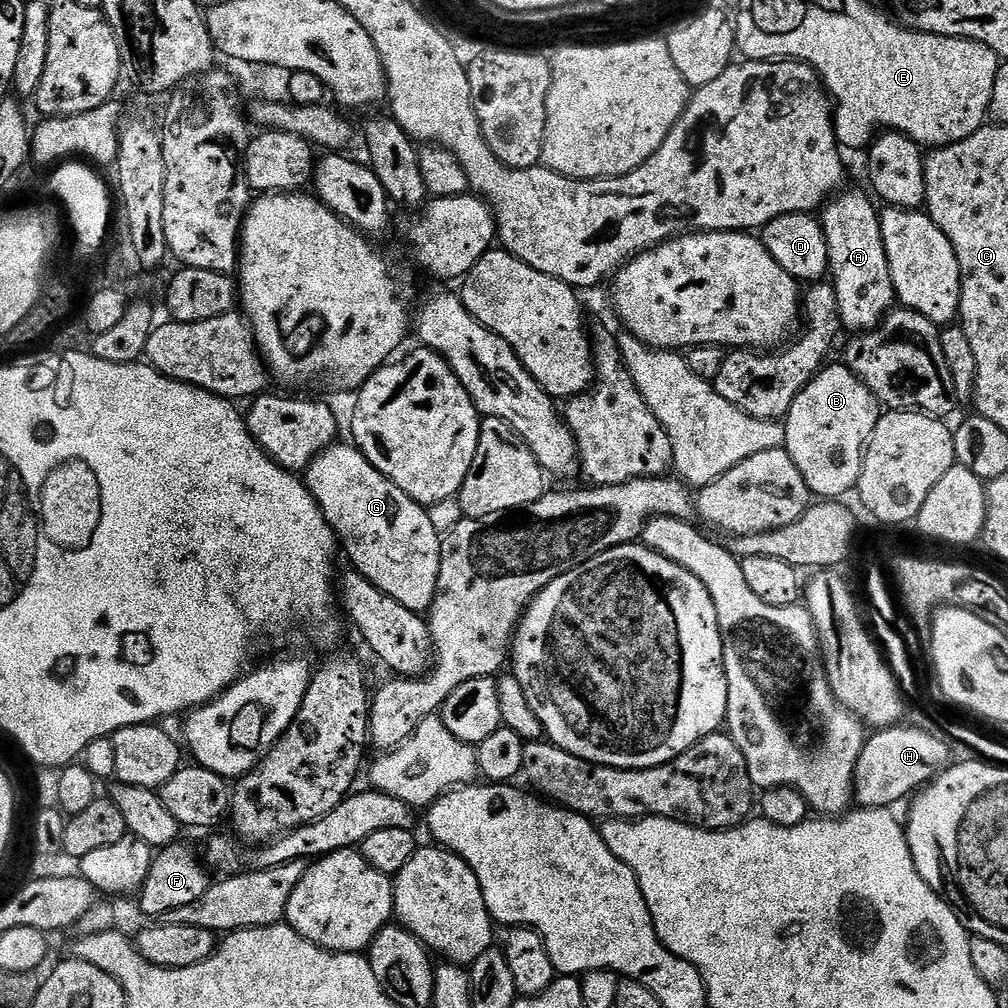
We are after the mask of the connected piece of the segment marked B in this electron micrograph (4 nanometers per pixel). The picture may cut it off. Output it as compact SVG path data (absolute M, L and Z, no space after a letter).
M843 362L829 363L794 398L784 417L784 447L802 470L809 493L816 498L844 498L860 481L864 450L882 415L876 395Z

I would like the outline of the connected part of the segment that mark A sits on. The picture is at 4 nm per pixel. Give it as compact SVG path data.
M848 191L833 195L818 219L830 250L828 271L832 289L838 298L840 327L845 333L852 332L848 334L863 334L883 322L884 317L893 311L897 299L894 282L890 278L890 262L886 262L886 246L882 242L877 205L867 191Z

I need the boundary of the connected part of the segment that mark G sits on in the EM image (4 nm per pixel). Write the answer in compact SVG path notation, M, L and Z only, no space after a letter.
M337 442L326 449L308 468L306 483L312 497L318 502L322 514L334 531L336 539L342 545L342 552L348 555L353 569L361 572L378 590L390 594L394 602L402 602L406 610L427 613L436 597L438 574L440 573L440 546L442 534L434 530L428 517L428 508L414 502L392 480L386 479L360 449L351 443Z

